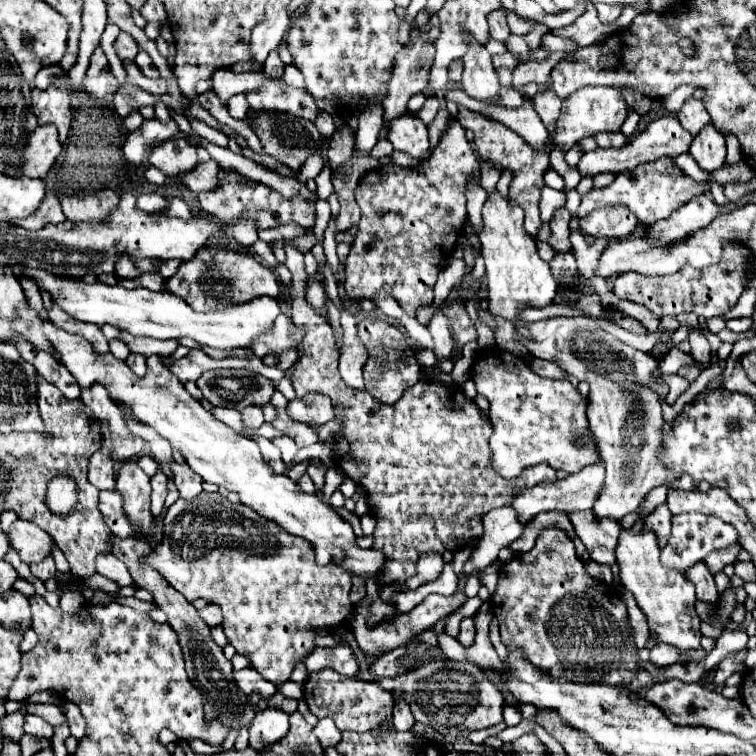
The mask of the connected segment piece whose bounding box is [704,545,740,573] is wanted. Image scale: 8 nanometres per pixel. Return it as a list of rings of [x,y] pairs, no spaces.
[[[730,545],[730,547],[726,547],[726,549],[720,549],[720,551],[714,551],[714,553],[706,555],[706,557],[704,557],[704,563],[708,565],[710,573],[718,573],[718,571],[722,571],[728,563],[734,563],[736,557],[738,557],[738,553],[740,553],[740,545]]]

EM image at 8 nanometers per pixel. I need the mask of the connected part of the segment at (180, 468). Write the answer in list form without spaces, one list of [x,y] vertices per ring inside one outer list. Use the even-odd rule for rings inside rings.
[[[174,463],[172,465],[174,475],[174,485],[184,499],[192,499],[194,495],[202,493],[202,477],[198,477],[187,464]]]

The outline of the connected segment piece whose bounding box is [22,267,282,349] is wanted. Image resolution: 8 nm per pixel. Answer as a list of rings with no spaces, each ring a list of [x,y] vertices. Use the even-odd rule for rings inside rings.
[[[22,267],[22,275],[36,281],[38,289],[48,291],[52,301],[60,305],[70,317],[104,325],[110,323],[118,329],[126,329],[132,335],[142,337],[154,337],[154,339],[180,339],[190,337],[202,345],[214,347],[214,349],[236,349],[236,347],[248,347],[256,337],[268,333],[274,325],[274,319],[282,313],[280,301],[274,297],[256,297],[254,301],[246,305],[232,305],[224,307],[220,311],[208,311],[198,313],[192,311],[182,297],[174,293],[154,293],[150,289],[138,287],[138,289],[124,289],[120,285],[106,285],[106,283],[84,283],[72,277],[62,277],[44,269],[32,269]]]

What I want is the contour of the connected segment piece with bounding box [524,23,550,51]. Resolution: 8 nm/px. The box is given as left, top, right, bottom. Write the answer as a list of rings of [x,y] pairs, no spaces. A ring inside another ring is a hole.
[[[536,23],[534,27],[536,27],[536,29],[531,29],[530,32],[524,36],[531,51],[534,51],[539,48],[542,35],[550,31],[550,29],[546,27],[546,25],[540,25],[540,23]]]

